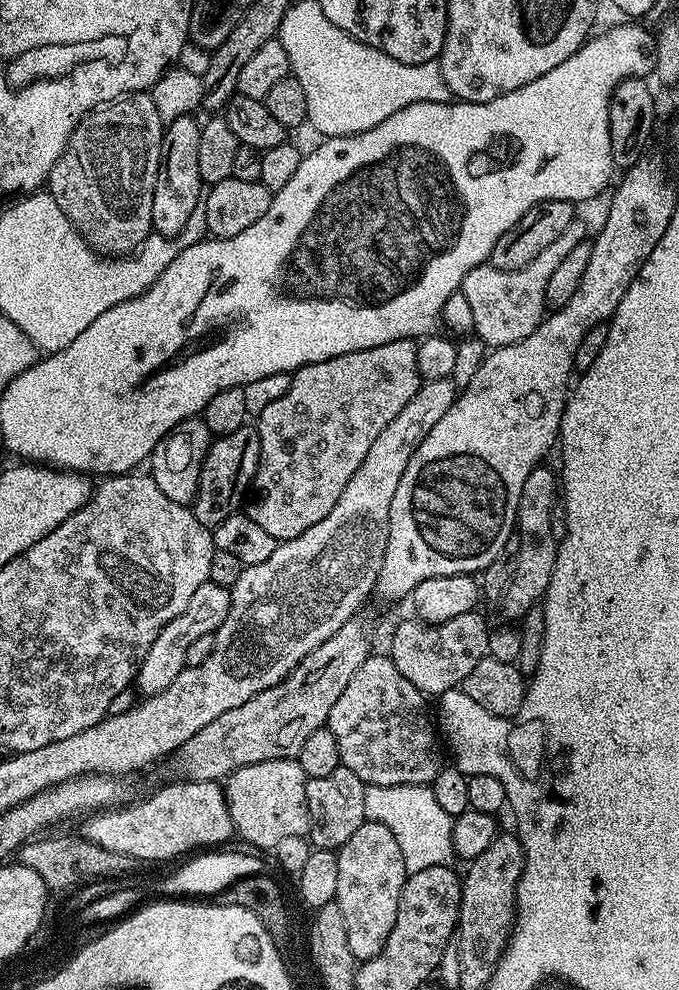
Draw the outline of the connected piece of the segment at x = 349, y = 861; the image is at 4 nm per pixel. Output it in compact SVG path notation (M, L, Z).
M365 820L353 836L336 852L338 858L338 890L335 904L342 910L346 921L346 938L350 942L350 954L358 962L373 960L386 946L390 930L398 918L398 902L402 898L402 886L410 873L402 858L398 842L386 826L373 820Z

